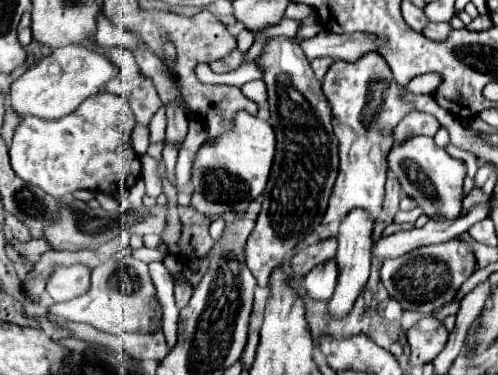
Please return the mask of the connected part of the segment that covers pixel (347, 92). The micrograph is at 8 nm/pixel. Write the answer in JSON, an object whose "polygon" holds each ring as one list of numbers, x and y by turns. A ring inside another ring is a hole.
{"polygon":[[370,52,352,64,336,60,330,66,322,88,332,104,332,124,340,140,340,170,322,222,342,220,354,208,368,210,372,220,376,220,384,202,386,156,392,148,390,132,400,118,414,110,414,106,404,100,404,88,394,80,392,70,378,52]]}

